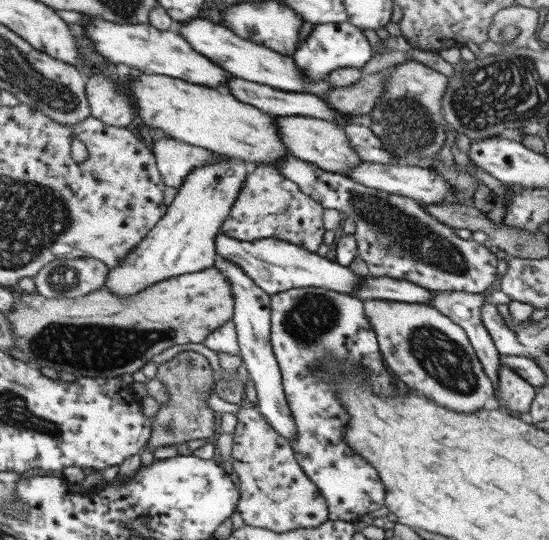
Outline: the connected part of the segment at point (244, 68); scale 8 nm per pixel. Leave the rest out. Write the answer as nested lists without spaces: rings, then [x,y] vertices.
[[[193,19],[191,23],[187,21],[183,25],[177,24],[173,30],[177,31],[181,37],[184,37],[185,41],[197,53],[204,55],[207,59],[215,63],[215,65],[222,67],[231,76],[261,85],[271,86],[283,91],[308,93],[319,97],[323,97],[327,90],[333,88],[328,83],[327,78],[322,79],[322,81],[310,81],[310,83],[304,81],[301,70],[295,65],[291,55],[283,55],[272,49],[267,49],[258,43],[243,39],[229,28],[223,25],[217,25],[217,23],[211,23],[211,20]]]

